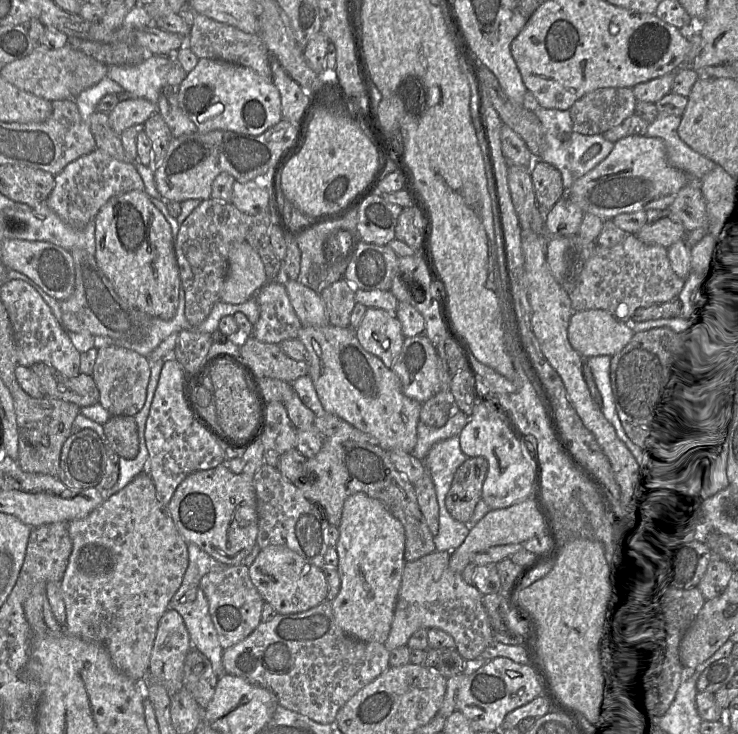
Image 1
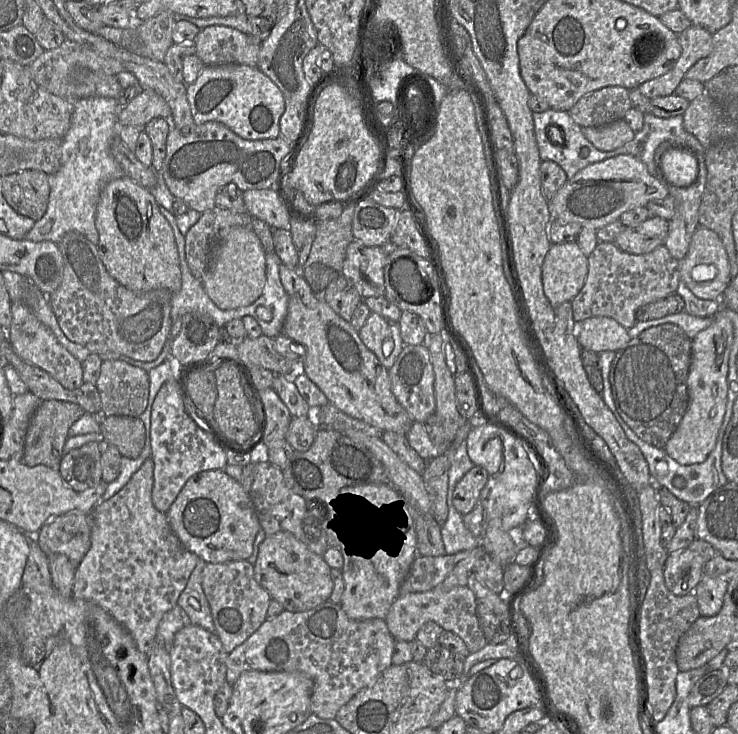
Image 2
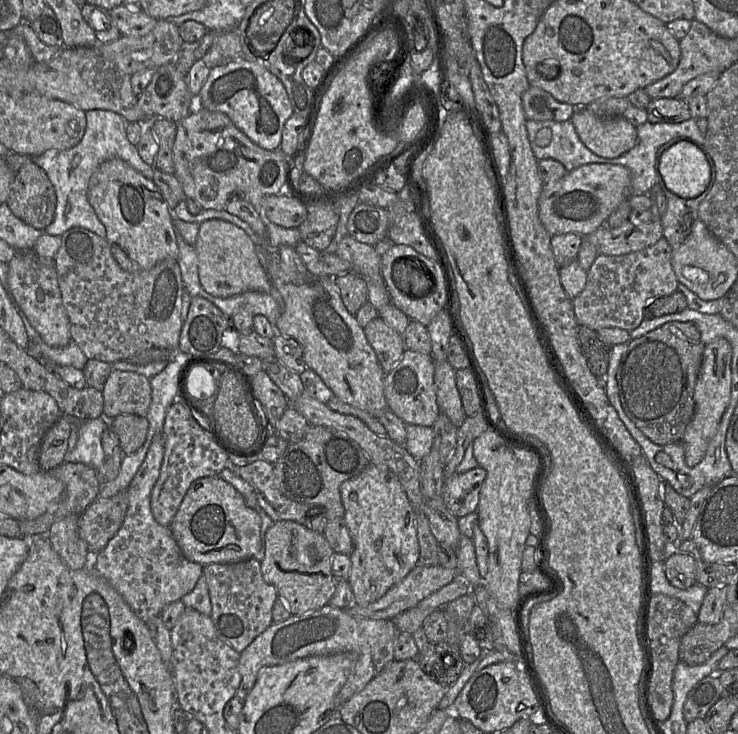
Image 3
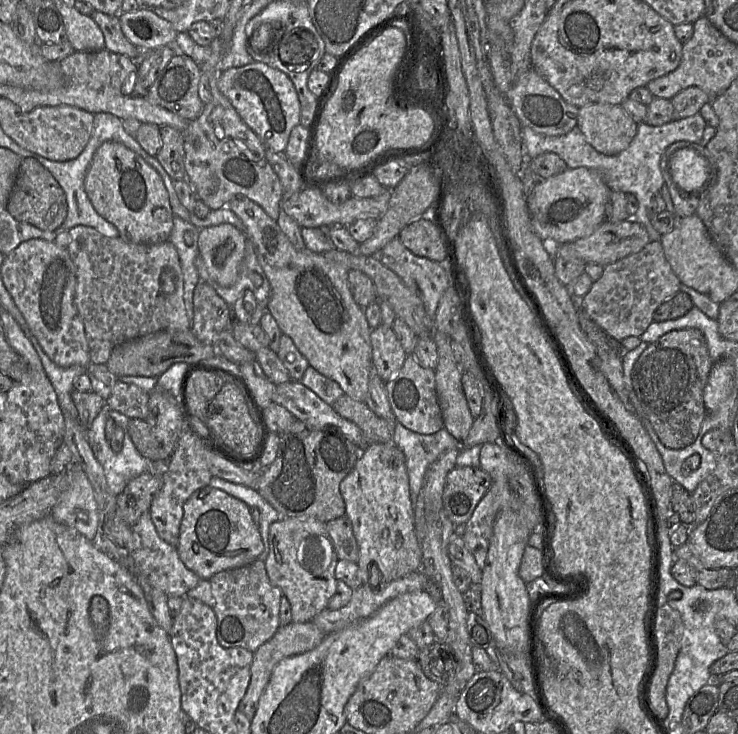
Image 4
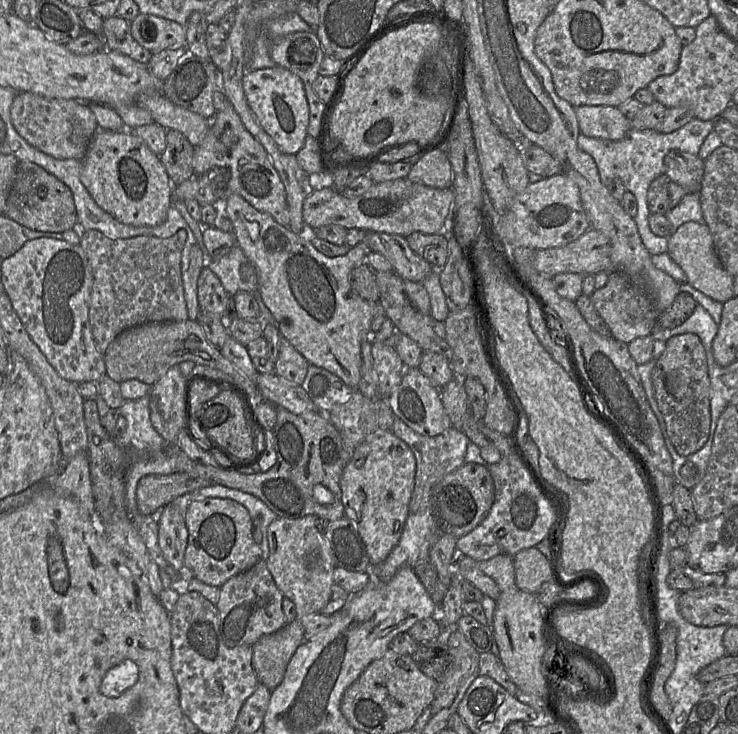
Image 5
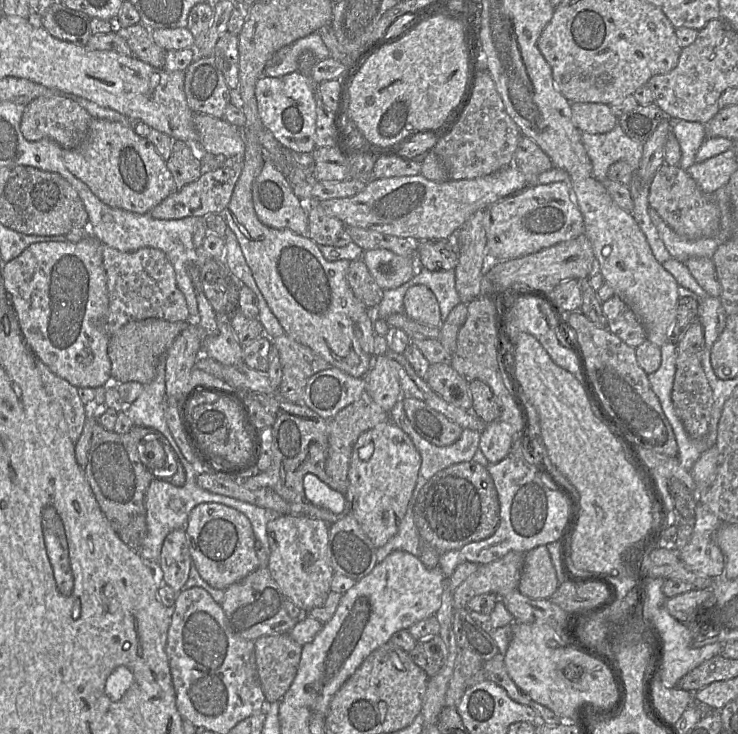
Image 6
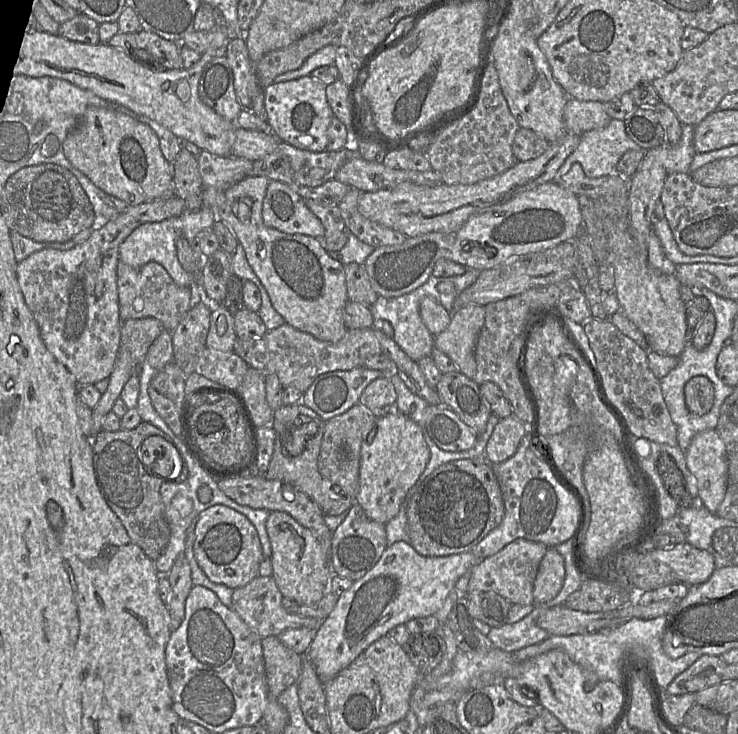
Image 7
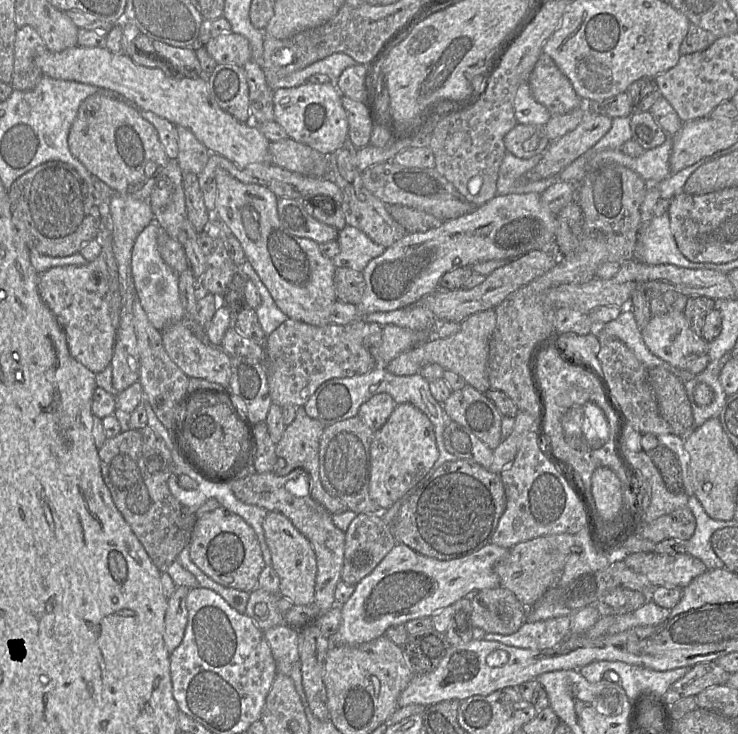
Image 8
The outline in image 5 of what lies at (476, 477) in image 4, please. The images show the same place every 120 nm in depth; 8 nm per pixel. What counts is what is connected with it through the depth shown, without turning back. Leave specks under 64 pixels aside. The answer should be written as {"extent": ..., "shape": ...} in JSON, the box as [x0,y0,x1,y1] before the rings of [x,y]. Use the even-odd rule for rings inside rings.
{"extent":[431,463,494,539],"shape":[[[464,463],[447,474],[433,489],[431,513],[438,528],[457,539],[475,529],[488,515],[494,503],[494,481],[487,465]]]}

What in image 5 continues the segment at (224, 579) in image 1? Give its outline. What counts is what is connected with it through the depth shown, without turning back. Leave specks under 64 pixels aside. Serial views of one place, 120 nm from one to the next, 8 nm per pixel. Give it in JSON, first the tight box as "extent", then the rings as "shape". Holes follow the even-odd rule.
{"extent":[216,560,285,648],"shape":[[[264,560],[228,579],[220,586],[219,591],[216,607],[219,612],[220,634],[228,648],[253,646],[261,637],[279,631],[285,626],[282,608],[284,596],[276,586]]]}

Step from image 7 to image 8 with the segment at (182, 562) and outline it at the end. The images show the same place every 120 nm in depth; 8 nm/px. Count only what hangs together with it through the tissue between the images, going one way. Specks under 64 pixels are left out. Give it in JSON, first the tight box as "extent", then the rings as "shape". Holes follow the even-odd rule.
{"extent":[164,586,190,653],"shape":[[[176,586],[173,595],[168,599],[165,614],[164,642],[167,651],[172,653],[182,642],[188,622],[186,598],[190,588]]]}

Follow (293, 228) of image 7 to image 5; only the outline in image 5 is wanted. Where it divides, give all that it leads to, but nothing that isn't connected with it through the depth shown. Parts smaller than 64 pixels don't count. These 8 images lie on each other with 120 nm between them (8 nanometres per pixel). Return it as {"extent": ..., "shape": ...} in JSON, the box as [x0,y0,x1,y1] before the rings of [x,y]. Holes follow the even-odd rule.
{"extent":[192,104,289,227],"shape":[[[230,104],[224,110],[217,111],[213,119],[210,120],[210,127],[204,139],[194,147],[194,154],[192,160],[192,167],[194,176],[202,175],[211,168],[224,167],[228,168],[230,172],[230,179],[224,196],[220,200],[227,200],[231,194],[239,194],[249,204],[257,210],[270,214],[277,223],[284,227],[289,226],[289,213],[286,203],[286,193],[284,184],[274,168],[272,161],[260,144],[244,127],[238,113]]]}

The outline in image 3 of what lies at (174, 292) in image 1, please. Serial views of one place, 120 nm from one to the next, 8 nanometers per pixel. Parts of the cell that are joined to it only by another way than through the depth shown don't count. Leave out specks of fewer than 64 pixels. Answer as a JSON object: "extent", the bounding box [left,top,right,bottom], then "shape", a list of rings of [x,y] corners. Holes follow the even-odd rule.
{"extent":[87,158,178,273],"shape":[[[113,158],[101,163],[90,177],[87,198],[106,229],[106,240],[119,266],[129,273],[141,273],[163,260],[178,262],[178,244],[173,228],[172,210],[152,180],[145,178],[127,162]]]}

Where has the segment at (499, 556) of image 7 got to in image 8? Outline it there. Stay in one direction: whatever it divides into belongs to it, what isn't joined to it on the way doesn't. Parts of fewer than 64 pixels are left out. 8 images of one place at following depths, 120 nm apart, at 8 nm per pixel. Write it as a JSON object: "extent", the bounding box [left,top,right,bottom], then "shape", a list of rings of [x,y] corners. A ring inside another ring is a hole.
{"extent":[494,533,581,607],"shape":[[[568,533],[520,542],[508,549],[507,554],[494,566],[499,587],[510,590],[525,607],[531,607],[548,589],[557,586],[568,556],[579,552],[581,547],[575,545],[575,536]]]}

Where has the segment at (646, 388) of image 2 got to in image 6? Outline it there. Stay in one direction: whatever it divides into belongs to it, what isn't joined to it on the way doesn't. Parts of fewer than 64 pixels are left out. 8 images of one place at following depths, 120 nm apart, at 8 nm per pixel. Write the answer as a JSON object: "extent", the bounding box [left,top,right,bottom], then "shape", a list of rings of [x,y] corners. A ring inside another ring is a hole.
{"extent":[672,320,713,439],"shape":[[[695,320],[676,346],[676,372],[672,388],[673,405],[689,437],[701,439],[707,434],[713,404],[712,389],[701,364],[705,346],[704,329],[701,323]]]}

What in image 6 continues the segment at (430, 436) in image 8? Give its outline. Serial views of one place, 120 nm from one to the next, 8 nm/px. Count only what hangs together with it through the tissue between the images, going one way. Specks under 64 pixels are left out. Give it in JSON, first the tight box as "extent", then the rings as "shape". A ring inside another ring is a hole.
{"extent":[345,421,422,548],"shape":[[[392,421],[363,432],[357,439],[348,470],[345,501],[349,513],[376,548],[398,531],[415,489],[422,459],[411,438]]]}

